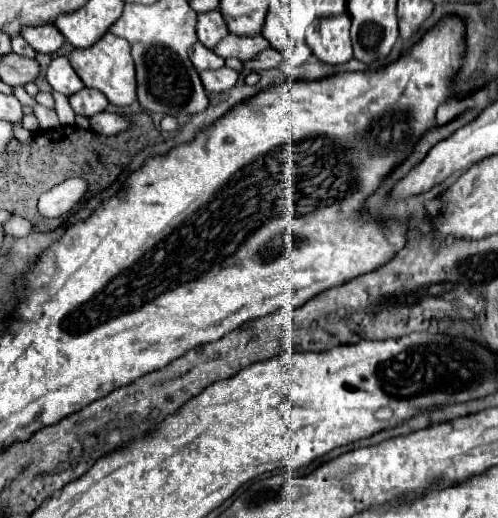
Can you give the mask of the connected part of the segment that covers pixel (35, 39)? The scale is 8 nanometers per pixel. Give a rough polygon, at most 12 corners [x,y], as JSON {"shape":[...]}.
{"shape":[[55,25],[27,27],[23,39],[45,55],[57,53],[65,37]]}

